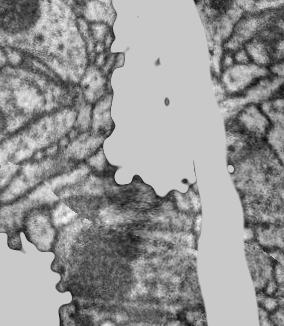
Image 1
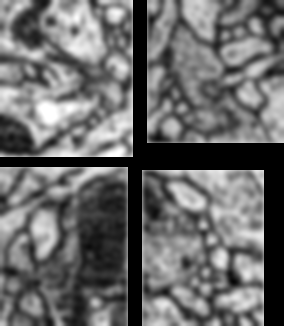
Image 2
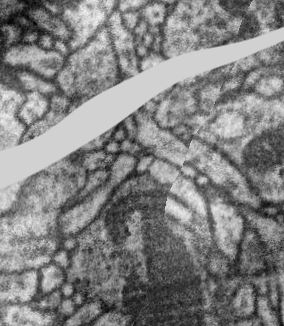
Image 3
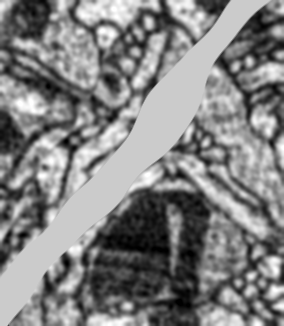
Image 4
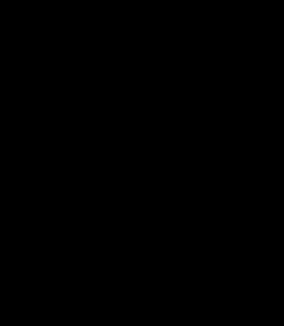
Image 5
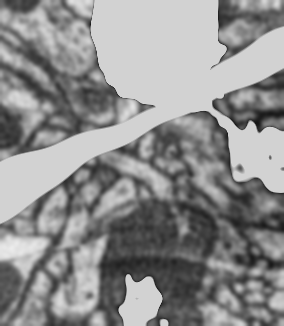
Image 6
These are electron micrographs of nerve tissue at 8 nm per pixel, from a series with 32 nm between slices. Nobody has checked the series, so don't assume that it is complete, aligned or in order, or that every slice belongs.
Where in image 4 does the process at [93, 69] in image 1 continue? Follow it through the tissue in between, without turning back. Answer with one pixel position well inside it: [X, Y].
[127, 65]

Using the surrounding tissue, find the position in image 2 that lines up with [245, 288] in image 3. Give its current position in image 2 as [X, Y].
[27, 283]

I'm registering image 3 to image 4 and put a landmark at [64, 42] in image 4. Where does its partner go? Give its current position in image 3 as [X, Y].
[199, 19]

